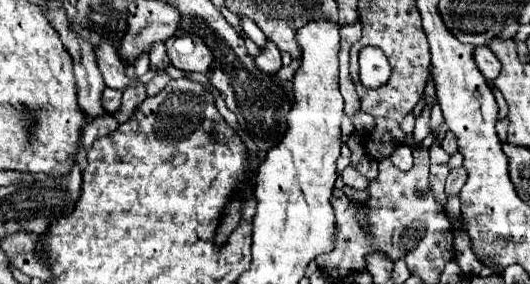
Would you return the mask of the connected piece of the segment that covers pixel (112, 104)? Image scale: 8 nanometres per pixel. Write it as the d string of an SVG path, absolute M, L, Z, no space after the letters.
M105 88L105 92L103 92L103 106L107 106L109 114L119 110L119 106L121 106L121 92Z

